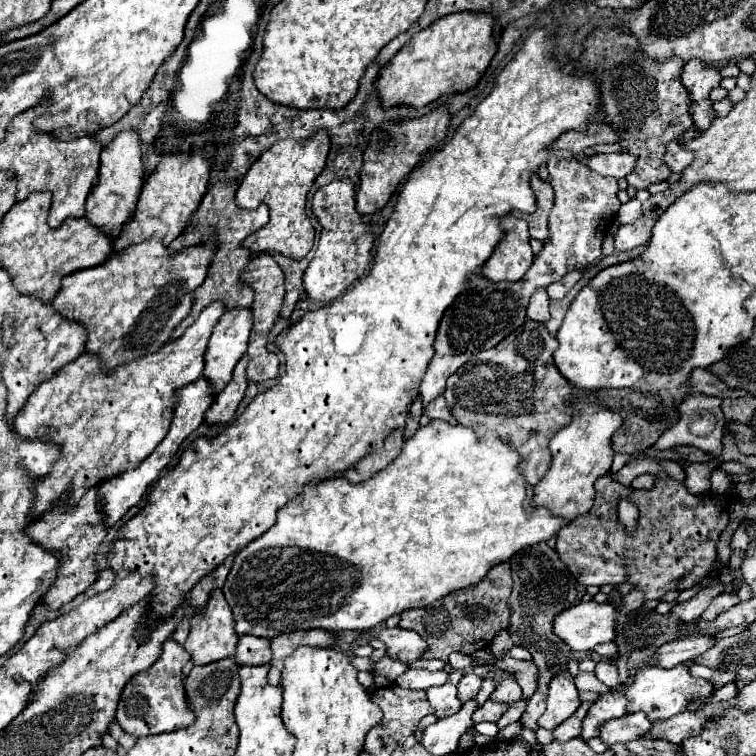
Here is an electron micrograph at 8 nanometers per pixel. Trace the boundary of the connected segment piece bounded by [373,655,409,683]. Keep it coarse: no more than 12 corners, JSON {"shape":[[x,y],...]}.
{"shape":[[383,657],[375,665],[375,675],[395,683],[409,667]]}

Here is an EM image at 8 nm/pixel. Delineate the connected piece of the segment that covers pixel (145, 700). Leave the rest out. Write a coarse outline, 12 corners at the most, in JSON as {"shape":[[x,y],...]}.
{"shape":[[173,639],[129,679],[115,721],[133,737],[193,723],[189,653]]}

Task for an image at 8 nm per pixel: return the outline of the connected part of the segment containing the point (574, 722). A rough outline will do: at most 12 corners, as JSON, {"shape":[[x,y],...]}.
{"shape":[[581,701],[571,719],[553,731],[555,739],[579,737],[581,721],[593,701]]}

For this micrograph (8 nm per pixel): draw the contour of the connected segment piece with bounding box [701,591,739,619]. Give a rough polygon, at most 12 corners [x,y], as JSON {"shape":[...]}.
{"shape":[[735,593],[717,595],[703,611],[703,619],[719,613],[739,603]]}

